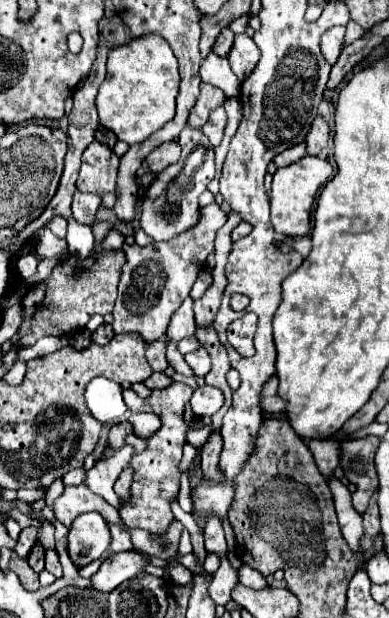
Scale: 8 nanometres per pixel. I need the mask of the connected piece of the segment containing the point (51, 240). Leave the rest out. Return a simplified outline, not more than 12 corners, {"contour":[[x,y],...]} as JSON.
{"contour":[[43,230],[35,252],[43,258],[67,252],[67,242]]}

